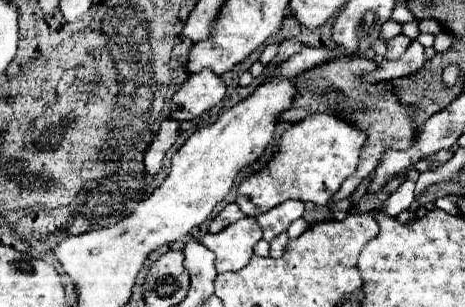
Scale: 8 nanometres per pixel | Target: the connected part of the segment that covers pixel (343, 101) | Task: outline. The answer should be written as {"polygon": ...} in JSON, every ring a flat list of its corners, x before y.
{"polygon":[[358,55,332,57,326,63,292,77,292,85,296,87,296,95,294,95,290,109,280,113,280,121,296,123,296,121,302,121,302,117,310,115,310,113,322,113,324,111,324,113,338,115,338,117,362,127,366,131,368,139,366,139,362,153,360,153,360,163,358,163,356,173,354,173,356,179,370,177,374,173,374,169,378,167,384,151,406,149,416,139,416,129,412,127,412,121,410,121,410,115,414,113,414,109,404,107,402,103,396,101,392,85,390,83,370,85,370,83,362,81,362,77,366,73,374,71,374,67,376,65,372,61,358,57]]}

